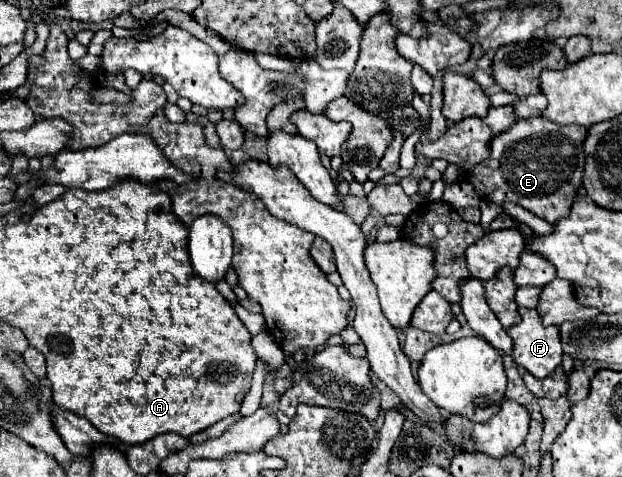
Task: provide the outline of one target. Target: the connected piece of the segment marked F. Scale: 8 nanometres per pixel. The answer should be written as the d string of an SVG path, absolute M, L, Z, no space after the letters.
M520 307L522 321L508 327L508 335L514 339L514 361L516 365L528 369L534 377L544 379L556 365L562 363L562 343L560 329L550 325L544 327L536 309Z

